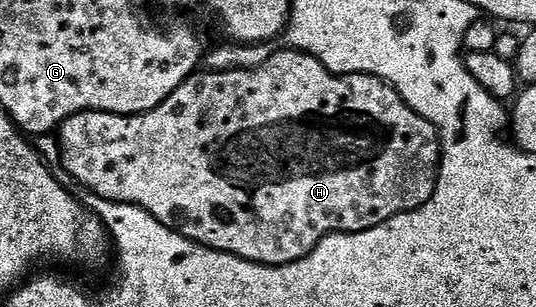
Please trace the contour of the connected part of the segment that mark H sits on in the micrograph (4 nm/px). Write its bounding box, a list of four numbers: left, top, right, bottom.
[84,50,440,268]

